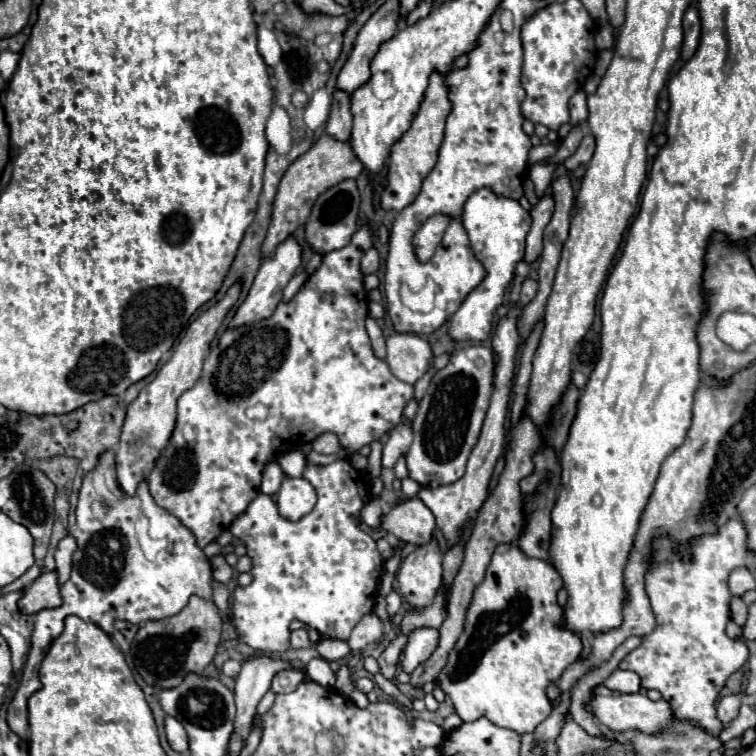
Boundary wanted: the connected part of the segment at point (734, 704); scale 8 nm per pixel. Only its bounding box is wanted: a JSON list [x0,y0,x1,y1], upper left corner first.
[718,694,742,722]

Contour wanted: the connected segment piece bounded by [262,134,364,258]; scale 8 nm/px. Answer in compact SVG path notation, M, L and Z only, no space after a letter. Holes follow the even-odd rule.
M322 136L306 154L302 154L288 170L286 174L282 176L280 180L280 186L278 186L278 192L276 192L276 198L274 198L274 208L272 208L272 220L270 220L270 228L268 228L268 234L266 234L266 240L262 244L262 256L268 258L272 256L272 252L276 250L276 246L280 242L284 242L300 224L306 222L308 214L310 214L310 208L312 204L316 202L316 198L326 192L328 188L336 186L338 182L342 180L348 180L348 178L358 178L358 174L362 172L362 164L358 162L358 158L352 154L350 150L350 144L346 142L338 142L330 136ZM288 210L296 210L298 212L298 218L296 220L288 220L286 214Z

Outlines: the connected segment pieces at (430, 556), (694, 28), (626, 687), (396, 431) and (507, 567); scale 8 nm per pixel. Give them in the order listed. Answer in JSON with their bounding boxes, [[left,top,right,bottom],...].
[[396,538,442,608],[682,8,700,60],[604,670,640,694],[382,424,412,468],[438,544,582,734]]

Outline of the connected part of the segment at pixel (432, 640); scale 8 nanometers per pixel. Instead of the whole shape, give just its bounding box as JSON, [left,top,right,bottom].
[400,628,438,674]

